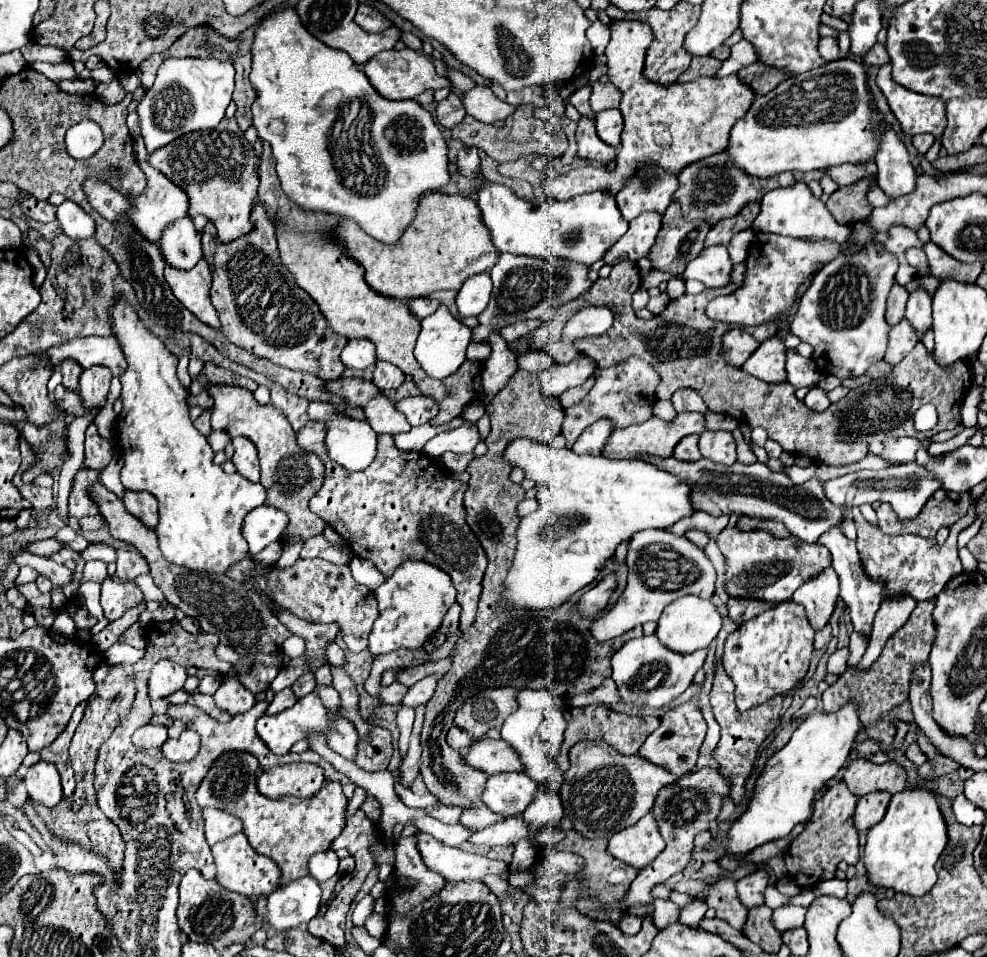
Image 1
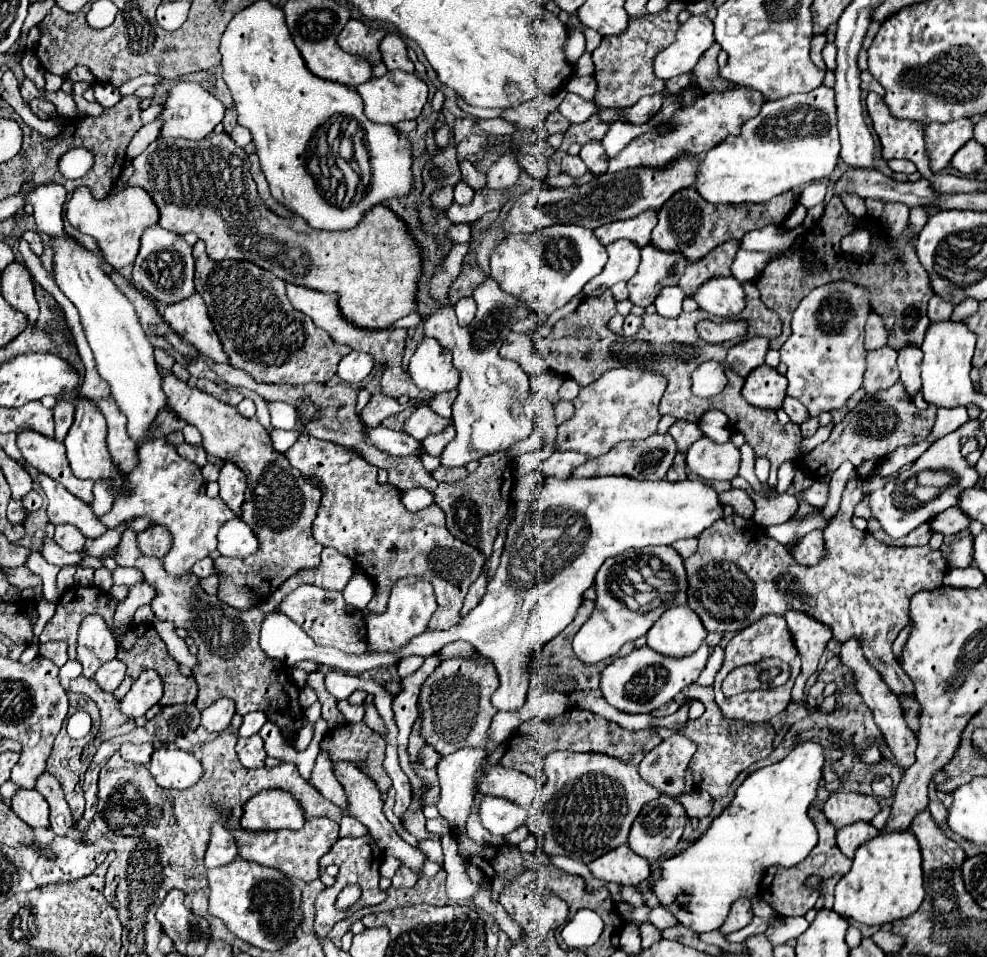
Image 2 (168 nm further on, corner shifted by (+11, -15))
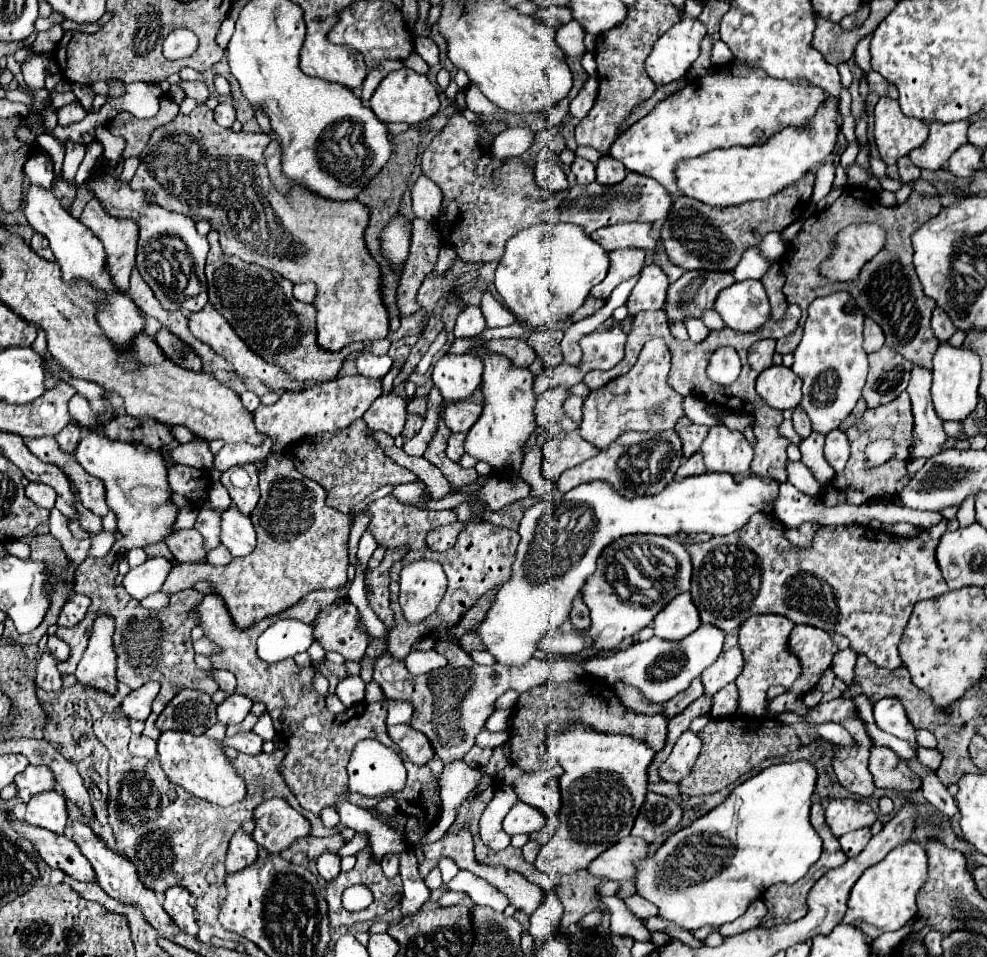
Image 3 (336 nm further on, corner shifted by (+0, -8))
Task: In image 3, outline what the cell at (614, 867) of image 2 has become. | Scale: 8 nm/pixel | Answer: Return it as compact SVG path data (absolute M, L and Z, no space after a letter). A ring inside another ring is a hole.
M624 837L624 841L618 841L608 851L604 851L592 865L588 865L588 873L600 879L610 881L628 881L636 875L636 861L648 855L650 845L640 837Z

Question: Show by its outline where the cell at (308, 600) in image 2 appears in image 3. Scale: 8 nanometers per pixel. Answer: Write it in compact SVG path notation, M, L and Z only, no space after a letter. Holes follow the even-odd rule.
M350 601L338 605L338 603L330 603L324 609L320 609L316 623L314 623L314 637L316 641L326 649L326 651L338 651L340 655L344 655L346 661L360 661L366 647L368 647L368 633L364 629L358 627L360 625L360 611L356 609L356 605L352 605Z

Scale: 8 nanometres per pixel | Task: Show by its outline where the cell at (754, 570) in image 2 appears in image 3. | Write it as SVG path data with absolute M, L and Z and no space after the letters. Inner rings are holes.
M756 513L744 529L688 547L694 565L690 589L692 601L700 611L700 619L722 631L732 631L758 613L778 613L794 623L808 623L830 633L840 633L850 639L852 651L866 655L874 665L898 669L902 665L898 657L898 641L914 603L948 591L936 563L936 545L940 543L944 531L946 521L924 529L914 539L904 539L864 525L822 526L814 537L814 545L810 549L800 549L784 537L784 525L774 515Z

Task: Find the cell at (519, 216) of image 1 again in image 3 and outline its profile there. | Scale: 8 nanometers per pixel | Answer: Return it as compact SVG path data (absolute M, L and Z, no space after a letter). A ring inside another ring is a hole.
M572 223L530 225L506 243L506 253L496 267L496 289L510 311L530 329L552 325L574 313L590 289L608 273L608 251Z

